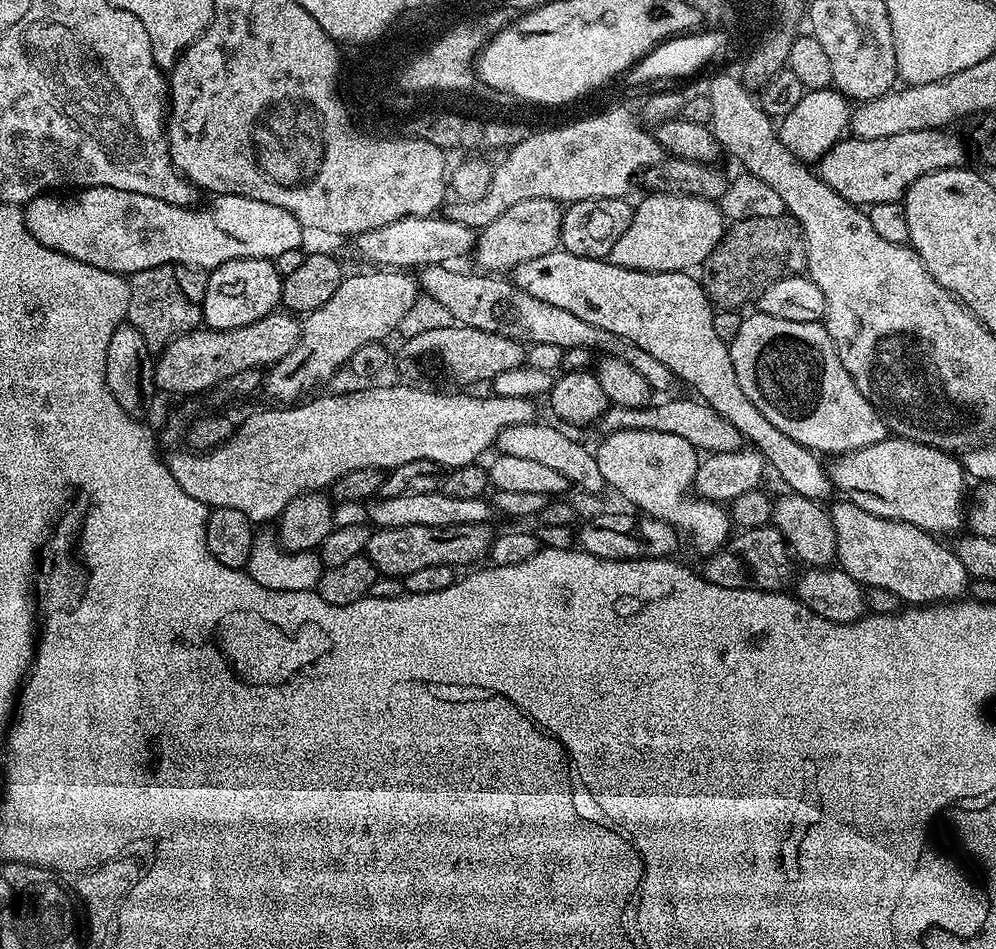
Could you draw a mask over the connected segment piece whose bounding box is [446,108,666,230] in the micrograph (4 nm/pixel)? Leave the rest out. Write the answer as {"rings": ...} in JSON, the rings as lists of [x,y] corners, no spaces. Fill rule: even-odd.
{"rings":[[[612,108],[609,112],[600,112],[597,116],[590,117],[589,120],[576,120],[565,128],[544,128],[541,132],[533,131],[525,140],[507,149],[504,157],[508,157],[500,165],[497,163],[493,167],[490,186],[483,198],[478,198],[478,202],[462,200],[453,203],[453,208],[447,209],[446,215],[454,222],[462,222],[479,230],[490,226],[494,218],[506,214],[510,206],[526,202],[530,198],[546,198],[556,201],[561,206],[567,206],[594,198],[627,197],[629,195],[627,192],[632,188],[632,179],[639,172],[644,174],[655,169],[666,156],[655,135],[647,127],[641,127],[632,121],[632,116],[626,109]]]}

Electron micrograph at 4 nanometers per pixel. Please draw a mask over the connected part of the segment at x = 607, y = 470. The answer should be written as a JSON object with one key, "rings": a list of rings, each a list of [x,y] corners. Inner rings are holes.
{"rings":[[[622,430],[609,432],[603,439],[594,448],[598,470],[602,470],[605,485],[625,496],[636,507],[633,509],[674,525],[677,532],[687,539],[689,536],[693,546],[701,548],[704,554],[719,552],[729,543],[734,532],[729,509],[723,503],[692,493],[696,483],[698,449],[686,442],[686,438],[658,430]]]}

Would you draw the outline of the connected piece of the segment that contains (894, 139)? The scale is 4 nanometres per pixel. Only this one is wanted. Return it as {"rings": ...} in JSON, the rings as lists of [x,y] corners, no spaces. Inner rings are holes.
{"rings":[[[931,128],[894,134],[890,138],[842,139],[818,162],[818,175],[842,198],[846,198],[846,202],[871,206],[882,202],[903,201],[908,187],[918,182],[922,174],[943,168],[958,168],[964,163],[964,144],[952,130]]]}

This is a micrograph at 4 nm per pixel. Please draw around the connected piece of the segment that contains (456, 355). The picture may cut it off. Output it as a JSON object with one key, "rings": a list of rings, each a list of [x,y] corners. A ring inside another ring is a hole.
{"rings":[[[455,323],[446,330],[426,330],[423,334],[414,334],[403,343],[400,353],[395,353],[394,368],[396,366],[404,378],[408,378],[415,370],[419,360],[428,360],[431,356],[437,356],[448,367],[450,375],[457,376],[468,384],[476,384],[479,380],[491,382],[496,375],[523,365],[526,360],[526,348],[521,341],[503,337],[490,330],[472,329],[460,323]]]}

